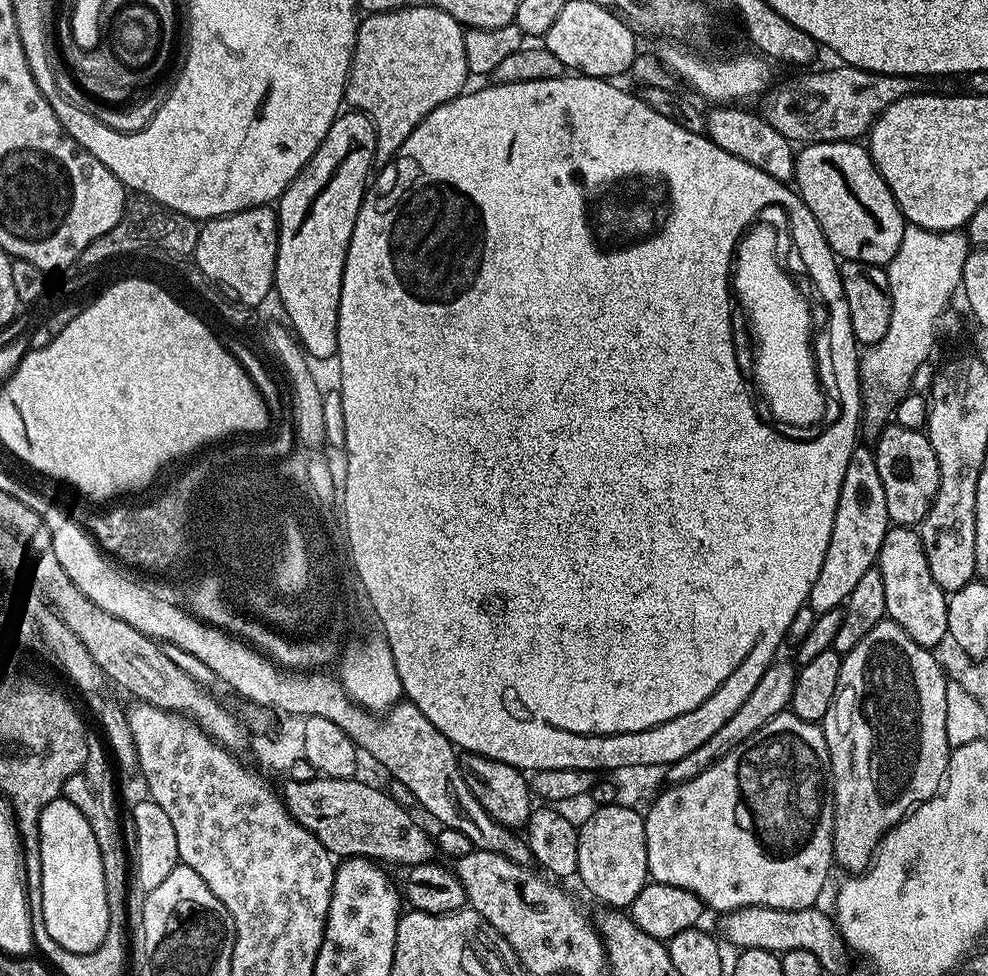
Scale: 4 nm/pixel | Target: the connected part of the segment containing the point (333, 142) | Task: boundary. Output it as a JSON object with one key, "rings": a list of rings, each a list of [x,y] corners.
{"rings":[[[355,110],[341,111],[336,120],[330,126],[330,130],[326,134],[326,138],[322,142],[322,146],[318,146],[318,150],[310,158],[310,162],[306,162],[306,166],[293,178],[292,184],[286,189],[284,195],[278,201],[278,223],[280,225],[280,233],[278,234],[278,254],[276,255],[276,278],[274,281],[274,296],[280,299],[280,304],[284,307],[287,323],[290,325],[295,337],[299,340],[305,353],[313,361],[333,359],[336,356],[336,347],[338,346],[338,310],[340,309],[340,295],[342,294],[342,274],[346,266],[346,254],[350,246],[350,238],[354,234],[354,222],[358,218],[358,210],[364,201],[364,194],[370,184],[370,173],[373,171],[372,164],[376,160],[376,131],[372,125],[372,120],[365,112],[357,112]]]}

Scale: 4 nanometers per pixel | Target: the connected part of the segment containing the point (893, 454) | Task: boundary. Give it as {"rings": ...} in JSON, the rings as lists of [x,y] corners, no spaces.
{"rings":[[[895,422],[889,423],[879,436],[880,441],[874,444],[874,451],[878,478],[882,478],[882,490],[886,490],[889,521],[896,526],[919,526],[938,494],[938,458],[934,454],[934,446],[930,446],[921,429],[907,429]]]}

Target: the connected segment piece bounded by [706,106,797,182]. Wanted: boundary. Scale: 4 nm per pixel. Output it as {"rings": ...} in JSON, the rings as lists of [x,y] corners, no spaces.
{"rings":[[[716,106],[707,113],[708,122],[707,137],[713,140],[726,154],[734,154],[734,158],[742,158],[742,162],[750,162],[750,166],[758,166],[770,178],[788,182],[796,174],[796,153],[793,141],[787,140],[763,115],[756,116],[744,106]]]}

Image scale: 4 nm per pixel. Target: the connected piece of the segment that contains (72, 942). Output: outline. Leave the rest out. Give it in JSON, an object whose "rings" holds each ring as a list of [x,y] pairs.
{"rings":[[[58,799],[50,802],[42,810],[40,819],[40,845],[42,846],[42,918],[46,918],[46,931],[58,946],[74,954],[90,954],[102,946],[106,934],[110,931],[110,893],[102,870],[102,854],[90,822],[74,806],[74,802]]]}

